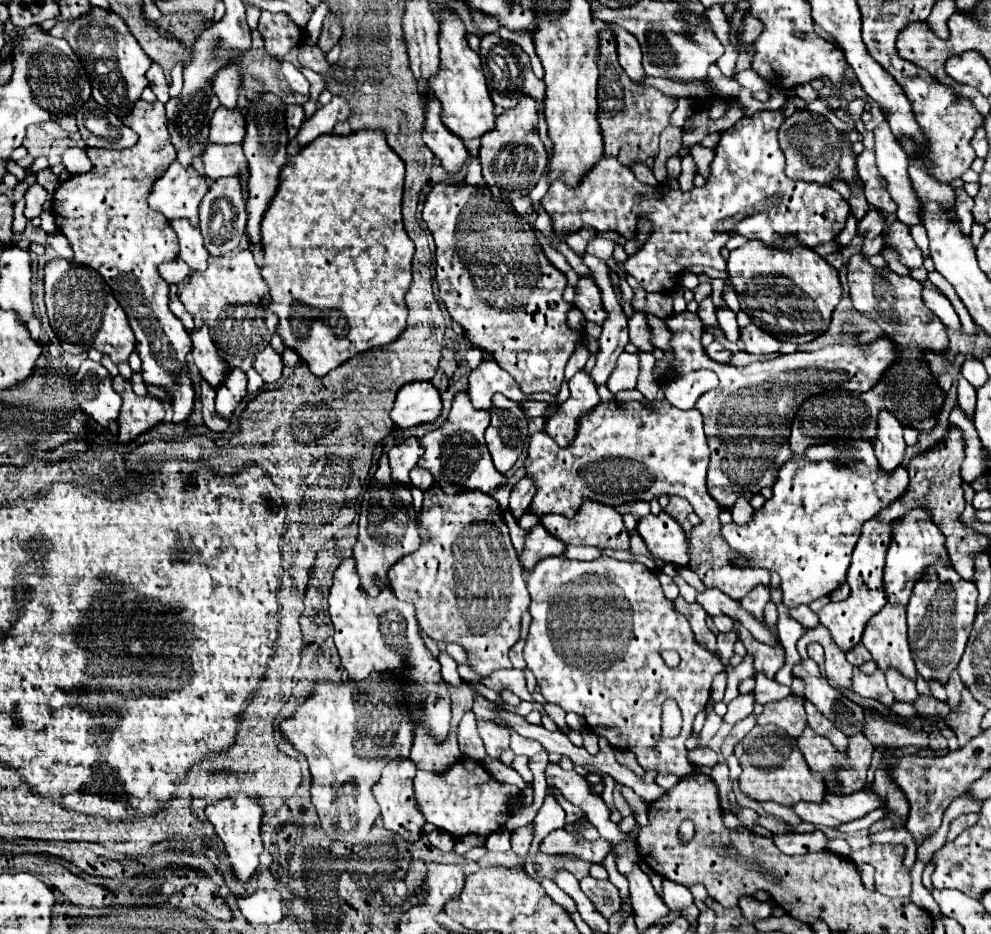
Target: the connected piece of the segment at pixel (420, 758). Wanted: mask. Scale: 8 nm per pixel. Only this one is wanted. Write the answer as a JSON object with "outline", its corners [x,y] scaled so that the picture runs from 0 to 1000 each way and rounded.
{"outline":[[[420,774],[416,783],[417,798],[413,812],[427,825],[447,828],[449,823],[453,823],[463,813],[463,800],[461,800],[459,783],[451,789],[451,793],[447,798],[439,798],[437,790],[426,788],[431,786],[431,783],[428,774]]]}

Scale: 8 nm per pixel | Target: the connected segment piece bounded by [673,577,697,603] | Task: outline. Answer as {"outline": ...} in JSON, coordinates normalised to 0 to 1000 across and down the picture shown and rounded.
{"outline":[[[681,618],[679,622],[681,622],[683,628],[685,628],[685,637],[691,639],[695,646],[701,646],[701,641],[703,641],[703,633],[701,633],[697,626],[693,626],[689,618]]]}

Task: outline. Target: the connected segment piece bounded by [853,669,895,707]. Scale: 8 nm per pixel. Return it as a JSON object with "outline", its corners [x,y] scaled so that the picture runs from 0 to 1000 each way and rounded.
{"outline":[[[861,718],[861,738],[865,744],[875,746],[875,748],[883,748],[887,753],[891,753],[893,757],[899,757],[901,751],[901,742],[897,742],[897,736],[893,731],[893,723],[889,718],[883,718],[879,725],[871,723],[869,718]]]}

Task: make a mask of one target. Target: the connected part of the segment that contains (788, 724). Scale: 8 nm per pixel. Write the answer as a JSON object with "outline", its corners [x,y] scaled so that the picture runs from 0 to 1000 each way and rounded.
{"outline":[[[792,746],[788,751],[774,753],[770,757],[770,763],[764,768],[764,776],[780,774],[792,781],[798,789],[804,789],[808,787],[808,781],[814,778],[814,766],[810,753],[812,748],[802,748],[802,746]]]}

